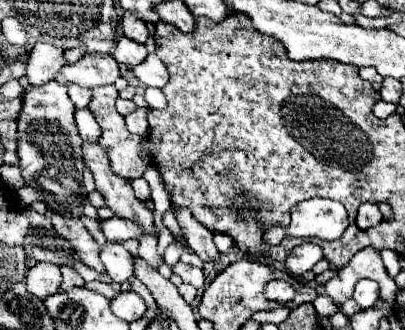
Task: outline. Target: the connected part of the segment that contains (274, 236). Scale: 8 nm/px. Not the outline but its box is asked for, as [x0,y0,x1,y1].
[264,225,286,245]

